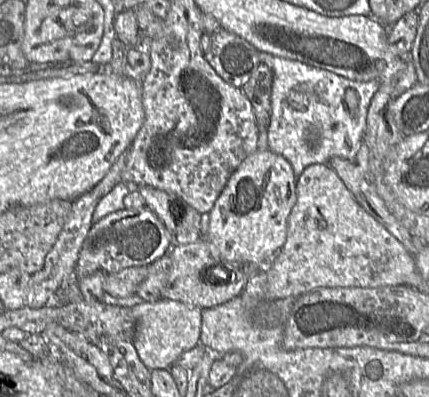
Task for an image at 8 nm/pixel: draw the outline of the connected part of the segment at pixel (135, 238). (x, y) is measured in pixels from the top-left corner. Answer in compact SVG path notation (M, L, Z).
M149 208L110 213L93 223L89 230L76 263L75 278L79 280L96 271L111 274L128 267L148 266L169 252L173 245L174 236Z

